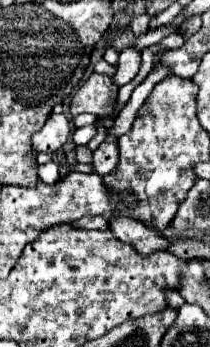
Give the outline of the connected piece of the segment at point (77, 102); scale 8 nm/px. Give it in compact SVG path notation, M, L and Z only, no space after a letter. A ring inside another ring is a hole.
M91 74L89 80L73 94L71 114L89 112L95 116L113 116L119 86L107 74Z

